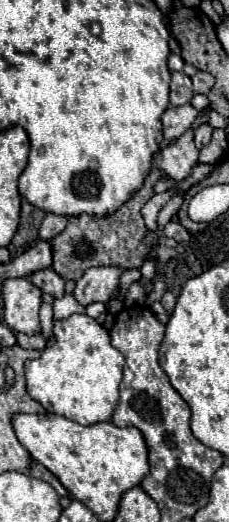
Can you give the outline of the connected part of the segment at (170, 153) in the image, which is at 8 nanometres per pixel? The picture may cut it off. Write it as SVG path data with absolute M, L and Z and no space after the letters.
M201 113L193 127L183 133L177 143L173 145L167 145L163 151L161 151L161 161L159 161L159 169L165 173L163 177L165 179L171 179L173 181L173 187L177 187L183 179L187 179L191 175L191 169L195 167L197 163L197 155L199 155L199 149L193 145L193 131L199 123L205 123L205 115Z

